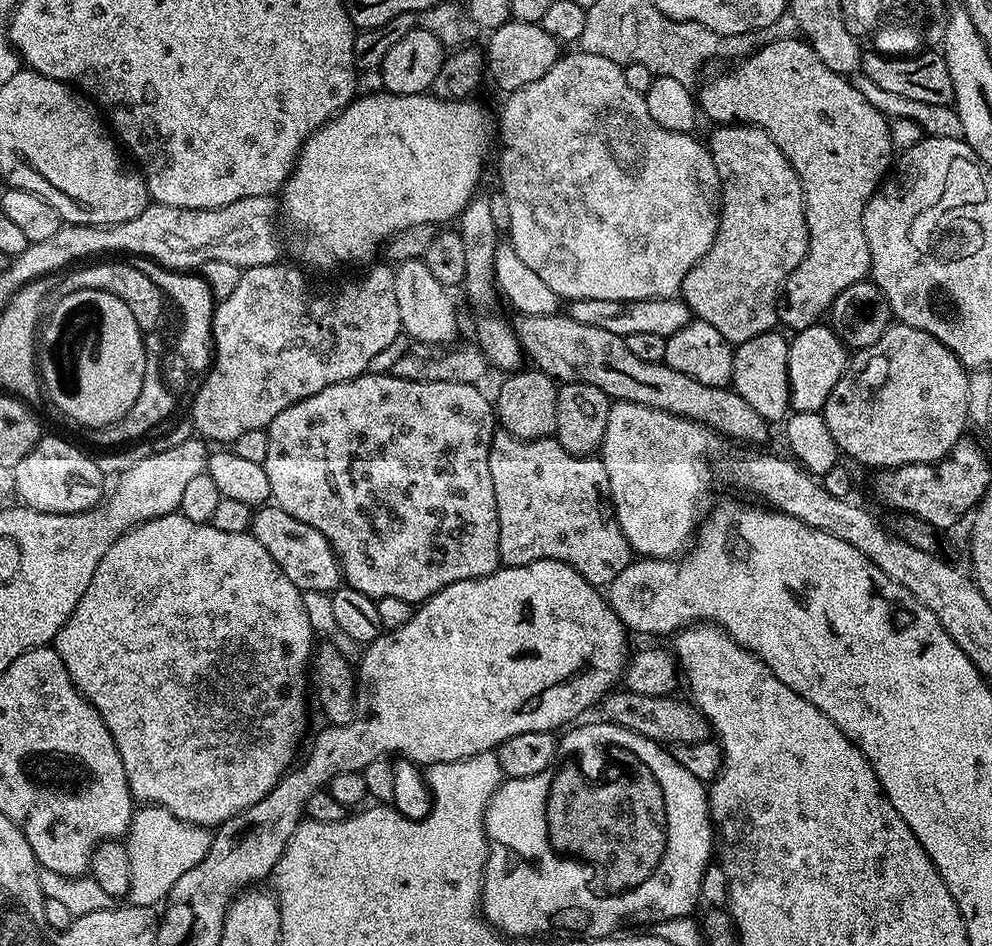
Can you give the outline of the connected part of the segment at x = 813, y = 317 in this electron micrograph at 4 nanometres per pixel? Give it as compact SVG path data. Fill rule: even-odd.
M800 38L795 39L769 39L767 44L760 45L749 56L743 57L739 62L733 63L729 67L733 67L729 72L724 72L721 76L716 76L713 80L706 81L701 86L700 92L698 88L699 111L703 115L705 112L713 120L711 122L713 125L751 124L754 128L760 128L778 146L778 150L782 150L782 154L788 159L790 166L800 179L800 185L804 191L804 213L806 214L806 226L808 227L808 249L802 258L802 262L798 262L795 270L784 280L782 295L776 302L777 321L781 325L785 324L786 327L792 328L791 331L793 333L801 332L810 326L821 323L829 315L834 298L838 298L838 294L842 294L842 290L846 290L846 286L854 286L854 282L865 279L871 273L870 246L866 242L866 234L864 233L864 207L868 205L868 199L880 187L894 160L889 117L883 116L877 108L870 106L870 102L866 102L866 98L862 98L860 91L853 86L851 79L839 76L837 72L830 70L830 66L826 66L826 62L822 62L822 58L818 58L818 54L814 54L814 50L807 42Z

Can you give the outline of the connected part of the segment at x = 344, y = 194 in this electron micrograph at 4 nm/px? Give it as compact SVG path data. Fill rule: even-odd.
M377 90L373 96L363 96L363 94L357 95L355 99L353 99L351 104L347 104L342 111L338 113L338 115L333 118L333 120L328 120L319 128L319 130L312 135L312 137L306 141L304 147L300 149L300 155L296 157L296 166L292 169L290 175L288 175L287 182L284 183L282 191L278 196L278 208L282 213L283 219L284 216L288 219L288 224L293 228L294 231L297 232L298 235L301 236L301 240L296 244L296 252L300 255L299 263L301 265L304 264L317 264L320 268L332 268L336 263L340 264L348 264L351 260L368 260L371 261L376 251L381 251L382 244L381 242L387 241L388 237L393 236L394 234L398 234L402 230L406 230L406 226L422 226L423 224L435 224L437 226L443 225L443 220L452 220L455 221L457 217L460 215L460 211L464 209L471 201L473 196L477 195L478 189L476 188L480 184L480 175L484 172L484 155L488 152L488 143L494 140L494 116L487 112L486 109L483 108L482 105L476 101L476 98L469 98L467 100L440 100L437 96L433 96L431 94L425 94L423 92L419 92L418 94L394 94L393 92L386 92L383 90Z

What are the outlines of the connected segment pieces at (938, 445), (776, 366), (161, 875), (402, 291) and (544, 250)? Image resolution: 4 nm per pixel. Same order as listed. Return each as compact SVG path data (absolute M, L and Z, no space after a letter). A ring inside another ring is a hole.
M896 322L886 330L886 334L882 334L882 338L878 338L878 342L874 342L874 346L859 349L849 359L848 368L842 374L842 378L838 378L838 386L834 386L834 390L830 390L830 398L826 398L822 415L834 442L845 457L849 456L847 457L849 461L857 460L858 463L872 468L871 470L900 468L903 464L937 464L950 454L950 450L954 450L954 446L965 435L964 428L969 427L968 403L966 402L968 373L969 369L964 367L964 363L945 344L938 342L938 338L926 334L926 330L918 330L909 324Z
M779 331L763 332L758 338L735 345L732 357L731 388L762 418L769 422L783 421L789 415L790 382L788 381L788 340L779 336Z
M150 804L137 807L133 811L132 821L126 833L126 843L130 854L130 886L127 899L138 906L150 908L167 901L168 890L174 886L174 882L178 882L178 878L182 878L186 870L190 870L203 858L206 851L206 832L197 824L182 822L177 816L170 814L170 810Z
M423 259L405 260L395 269L394 291L398 297L398 318L401 329L413 341L422 344L450 344L456 336L456 304L449 289L434 274Z
M575 50L561 55L559 60L542 74L530 86L507 93L503 97L504 105L498 112L498 144L500 140L500 184L499 191L504 192L507 205L510 206L510 226L506 231L507 239L518 256L526 262L534 273L554 290L561 301L578 298L610 298L610 302L623 300L649 300L650 298L670 298L677 295L690 270L710 250L720 225L720 179L714 166L714 158L707 147L687 132L666 130L650 118L642 93L626 83L623 67L610 58Z

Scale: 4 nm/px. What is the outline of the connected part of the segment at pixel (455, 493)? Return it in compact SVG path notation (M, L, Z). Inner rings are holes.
M367 371L353 380L326 386L326 390L318 390L318 394L294 402L294 406L286 406L286 410L282 410L282 414L268 424L266 431L270 446L266 450L263 466L266 478L270 478L275 507L286 510L286 514L298 518L298 522L306 522L306 526L314 526L314 530L321 532L332 543L340 560L343 583L347 587L366 594L374 601L402 598L402 602L419 606L438 594L438 590L454 582L483 578L501 567L498 554L498 506L494 502L494 481L490 478L490 442L498 431L498 421L493 401L489 397L487 400L480 390L475 384L429 380L410 382L391 374Z

